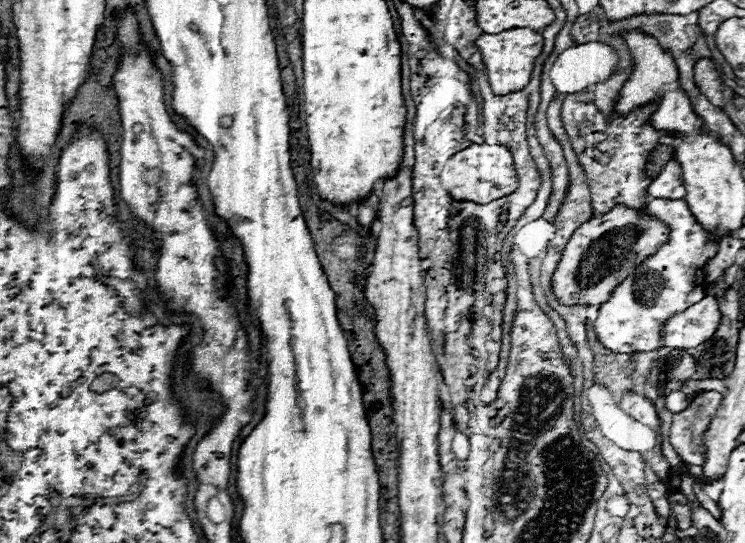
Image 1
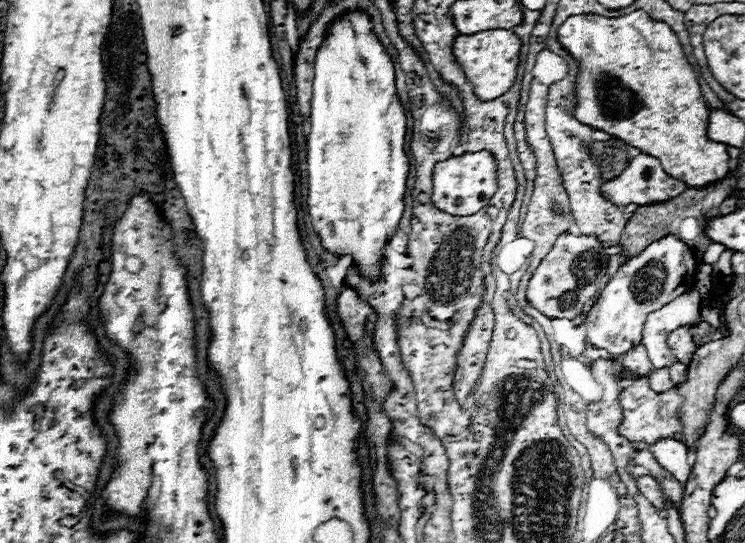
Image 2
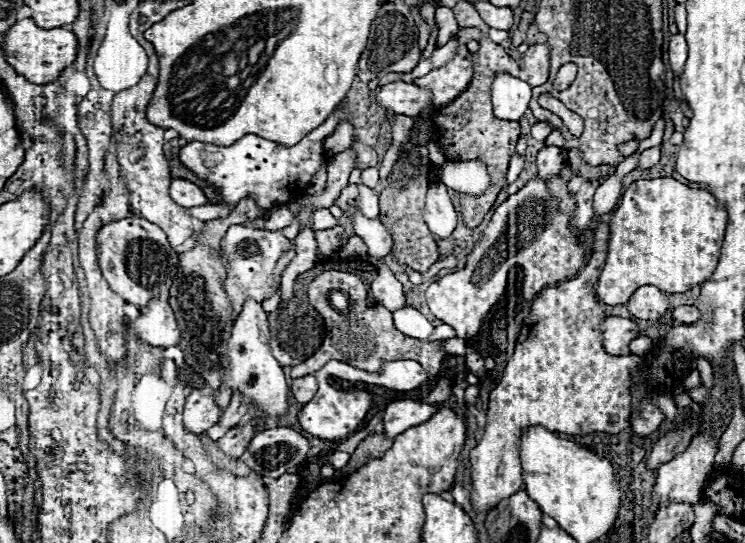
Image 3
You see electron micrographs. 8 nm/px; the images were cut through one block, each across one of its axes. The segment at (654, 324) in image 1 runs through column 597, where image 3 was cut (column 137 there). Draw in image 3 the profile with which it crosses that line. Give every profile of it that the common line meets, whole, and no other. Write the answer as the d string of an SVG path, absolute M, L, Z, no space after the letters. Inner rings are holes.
M152 300L152 304L142 308L142 316L130 322L130 330L138 334L138 340L162 348L174 346L180 340L180 330L168 300Z

